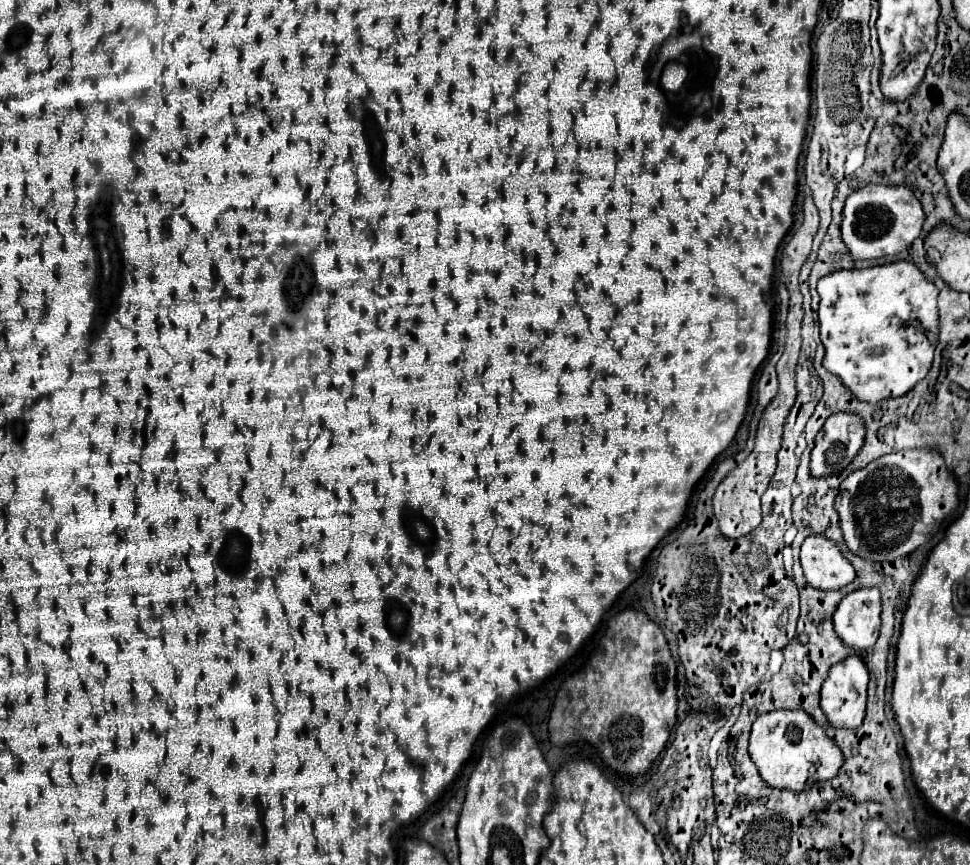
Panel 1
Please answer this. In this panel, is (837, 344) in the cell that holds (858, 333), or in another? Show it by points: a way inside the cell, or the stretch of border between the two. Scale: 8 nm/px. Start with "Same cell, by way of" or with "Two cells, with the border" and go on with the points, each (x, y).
Same cell, by way of (846, 338)

